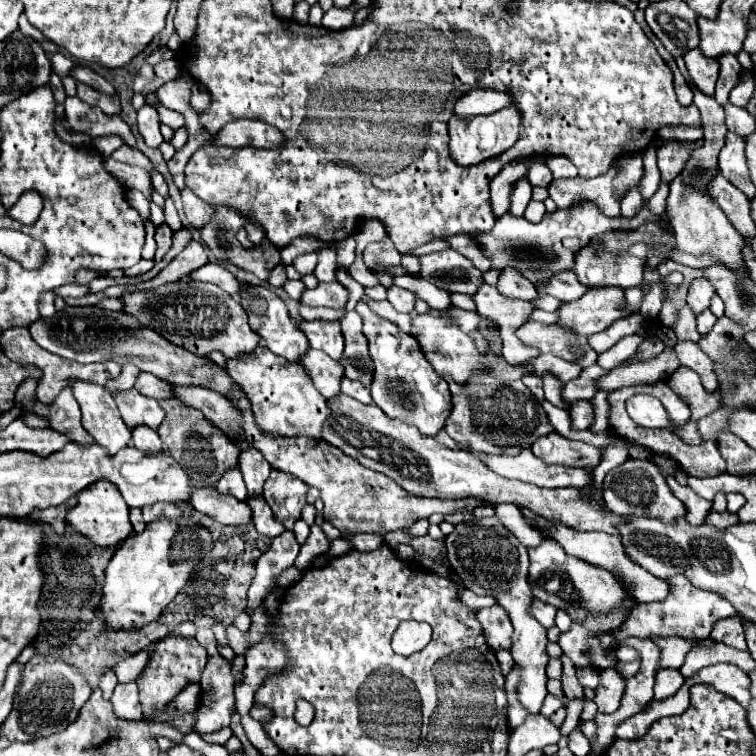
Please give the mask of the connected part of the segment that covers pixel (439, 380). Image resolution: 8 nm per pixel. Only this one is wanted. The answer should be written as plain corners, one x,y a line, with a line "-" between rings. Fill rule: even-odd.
359,301
355,311
363,317
363,333
369,339
369,353
373,357
373,363
377,361
375,371
387,377
387,379
377,379
373,375
371,395
375,405
379,405
391,419
401,419
407,425
417,427
421,435
435,437
443,429
453,409
447,381
433,371
433,367
421,353
417,339
413,335
397,329
397,325
393,325
391,321
377,317
367,307
365,301

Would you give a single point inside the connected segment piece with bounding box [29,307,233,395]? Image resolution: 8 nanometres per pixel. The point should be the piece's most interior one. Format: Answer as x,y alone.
84,334

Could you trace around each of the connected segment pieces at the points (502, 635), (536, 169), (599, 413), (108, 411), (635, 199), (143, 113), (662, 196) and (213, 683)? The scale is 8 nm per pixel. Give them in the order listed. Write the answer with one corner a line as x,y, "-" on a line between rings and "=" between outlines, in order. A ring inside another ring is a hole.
499,605
481,609
481,611
477,611
477,621
481,623
481,629
485,633
485,641
487,641
489,649
499,651
499,649
511,647
513,625
511,625
505,609
501,609
=
531,160
529,162
528,181
532,186
547,188
553,181
550,169
542,162
=
599,391
591,399
591,403
595,407
595,423
591,425
591,431
595,431
595,433
603,433
609,429
609,401
607,401
607,397
609,397
609,393
=
75,381
73,395
83,413
83,429
93,435
93,439
103,445
109,455
115,455
131,443
131,431
123,423
115,399
107,389
85,381
=
635,187
621,201
621,215
623,217
635,217
641,211
641,207
643,207
643,199
641,199
641,193
639,193
639,187
=
143,105
137,111
137,129
141,137
145,139
147,147
159,147
163,143
163,137
159,133
159,115
155,107
=
661,183
659,189
657,189
657,193
647,201
647,205
649,205
649,209
651,209
653,215
659,217
659,215
665,213
665,207
667,207
667,195
669,195
669,185
=
209,627
207,629
199,629
195,639
207,651
207,665
205,665
203,677
201,677
201,705
199,705
199,711
197,711
197,725
195,725
195,729
197,729
197,733
215,733
215,731
219,731
223,727
229,727
231,715
233,715
233,709
235,709
233,677
231,677
231,667
229,667
229,661
227,661
227,659
231,659
235,655
235,651
229,645
217,643
215,635
213,635
213,631

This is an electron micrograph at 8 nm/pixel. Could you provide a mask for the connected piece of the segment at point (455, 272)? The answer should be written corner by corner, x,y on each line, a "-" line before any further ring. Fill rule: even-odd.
437,251
423,255
421,277
433,281
439,289
447,293
467,293
473,295
483,283
483,273
457,251

